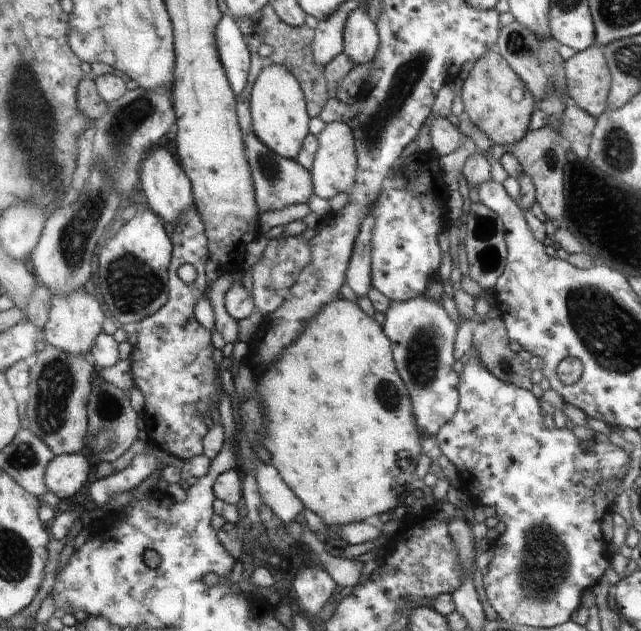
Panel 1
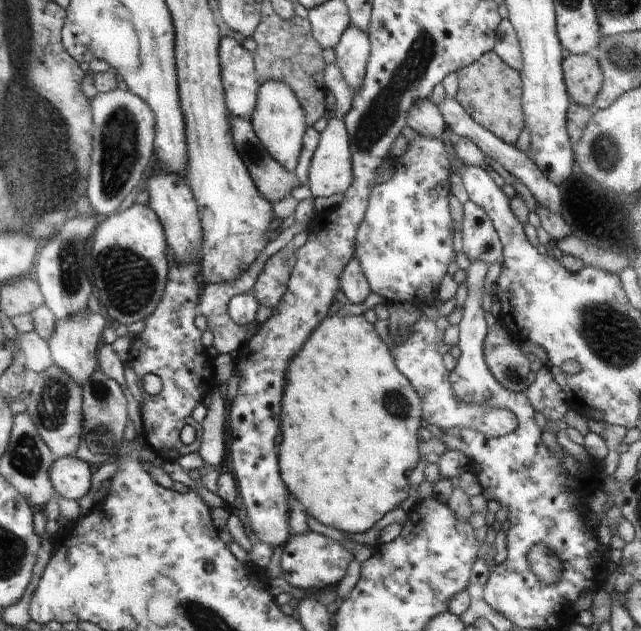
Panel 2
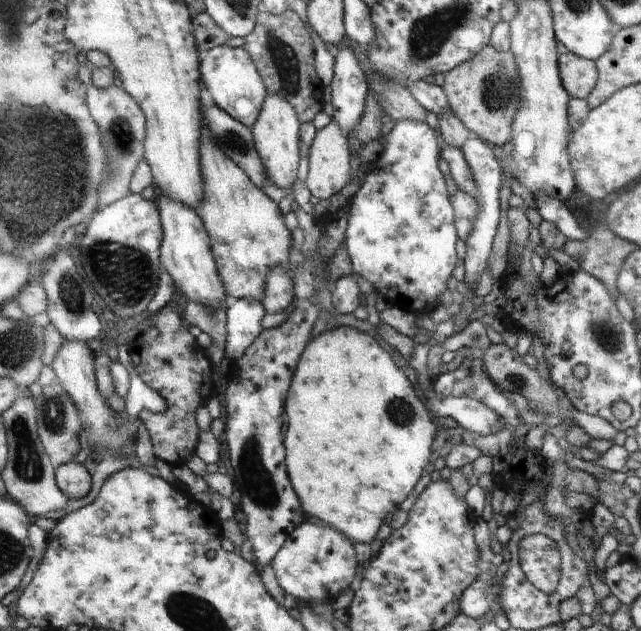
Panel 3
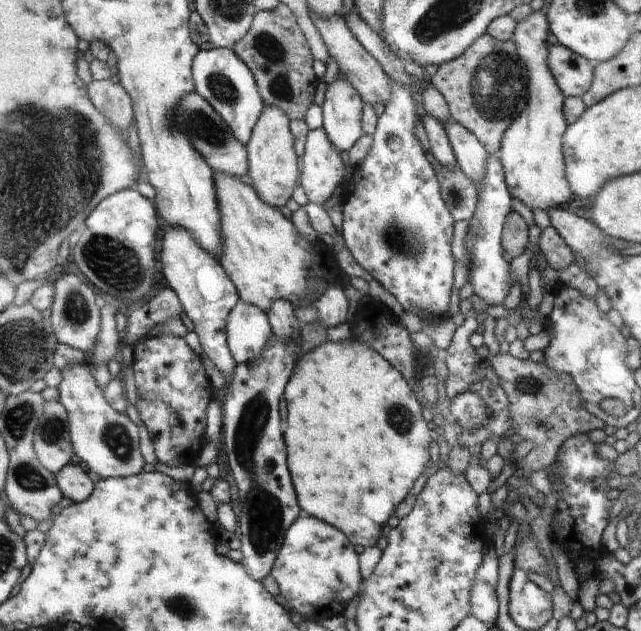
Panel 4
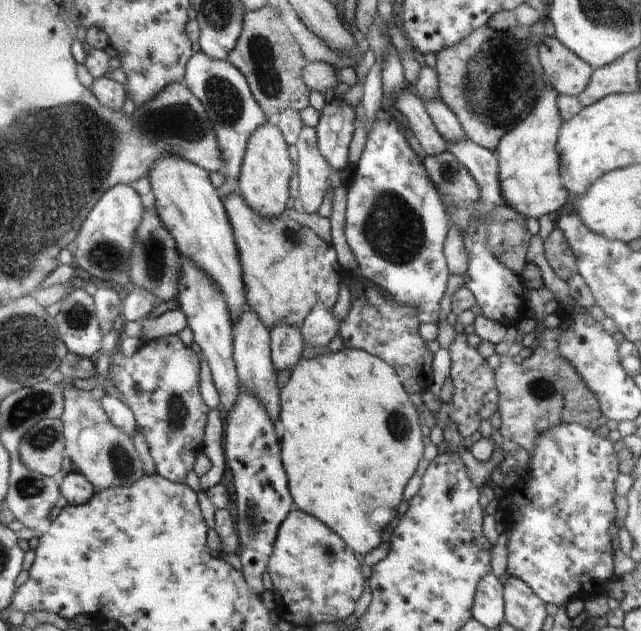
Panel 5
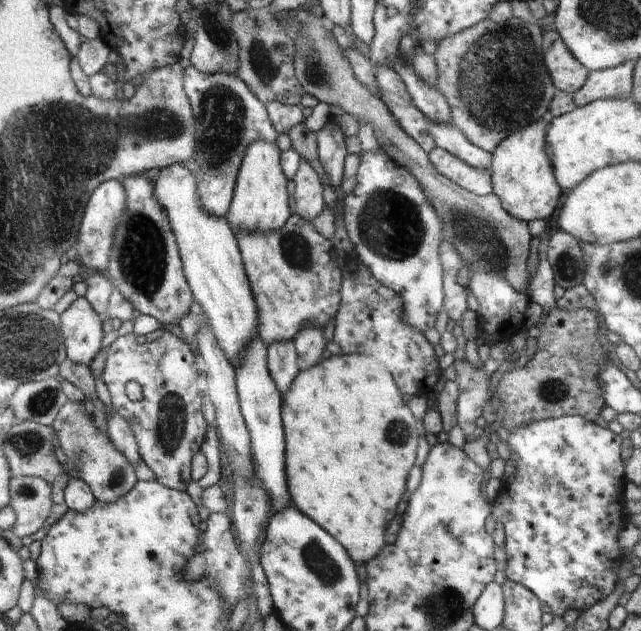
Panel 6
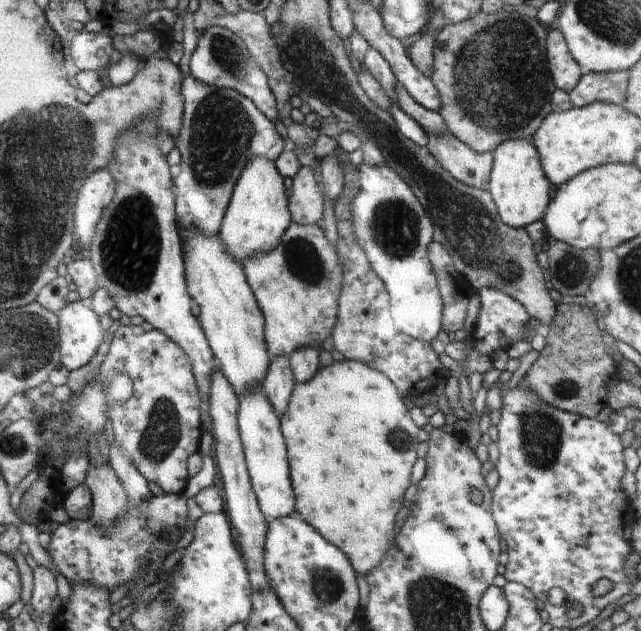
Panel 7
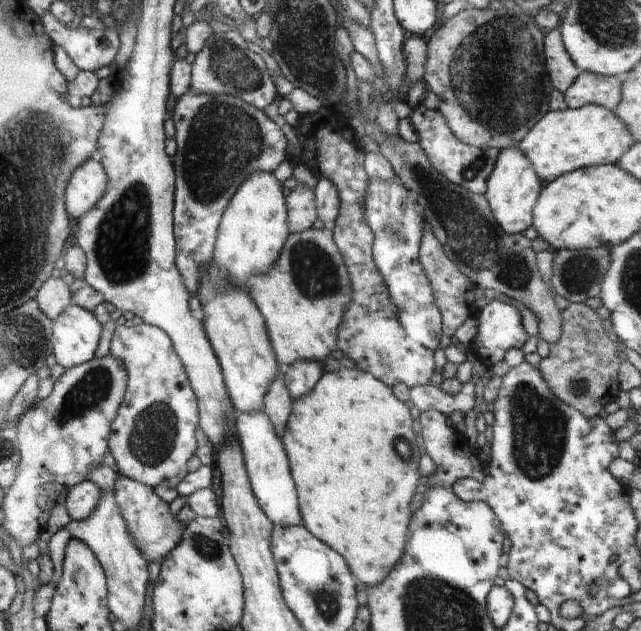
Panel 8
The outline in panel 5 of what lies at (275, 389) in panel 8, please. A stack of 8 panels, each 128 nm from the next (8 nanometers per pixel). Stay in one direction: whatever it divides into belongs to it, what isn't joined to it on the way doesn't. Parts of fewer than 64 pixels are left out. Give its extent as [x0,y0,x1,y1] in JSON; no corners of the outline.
[272,321,304,372]

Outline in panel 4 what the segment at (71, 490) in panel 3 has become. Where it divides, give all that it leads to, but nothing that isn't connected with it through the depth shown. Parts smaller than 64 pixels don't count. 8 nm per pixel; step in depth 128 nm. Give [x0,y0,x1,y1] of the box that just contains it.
[57,462,97,503]

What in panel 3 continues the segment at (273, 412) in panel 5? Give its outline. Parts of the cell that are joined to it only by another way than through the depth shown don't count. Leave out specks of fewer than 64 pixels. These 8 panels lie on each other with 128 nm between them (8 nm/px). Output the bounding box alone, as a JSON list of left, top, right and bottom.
[227,299,265,362]

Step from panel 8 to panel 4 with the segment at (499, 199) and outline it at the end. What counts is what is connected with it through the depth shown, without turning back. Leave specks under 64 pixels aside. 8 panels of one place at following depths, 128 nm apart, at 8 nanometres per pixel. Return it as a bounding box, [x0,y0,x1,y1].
[500,11,572,208]

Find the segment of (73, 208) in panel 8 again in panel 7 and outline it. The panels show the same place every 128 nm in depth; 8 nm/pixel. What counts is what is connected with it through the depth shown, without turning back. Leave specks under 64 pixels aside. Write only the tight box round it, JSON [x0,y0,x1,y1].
[76,172,116,250]

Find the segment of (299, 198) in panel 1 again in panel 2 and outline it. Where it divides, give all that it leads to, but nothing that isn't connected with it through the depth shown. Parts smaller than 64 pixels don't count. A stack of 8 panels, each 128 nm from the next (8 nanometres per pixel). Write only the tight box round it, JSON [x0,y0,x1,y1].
[234,118,302,202]

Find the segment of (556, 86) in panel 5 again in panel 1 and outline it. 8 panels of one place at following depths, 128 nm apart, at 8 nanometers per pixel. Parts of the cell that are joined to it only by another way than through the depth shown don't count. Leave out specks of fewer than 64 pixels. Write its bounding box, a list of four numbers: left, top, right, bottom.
[565,44,612,118]

